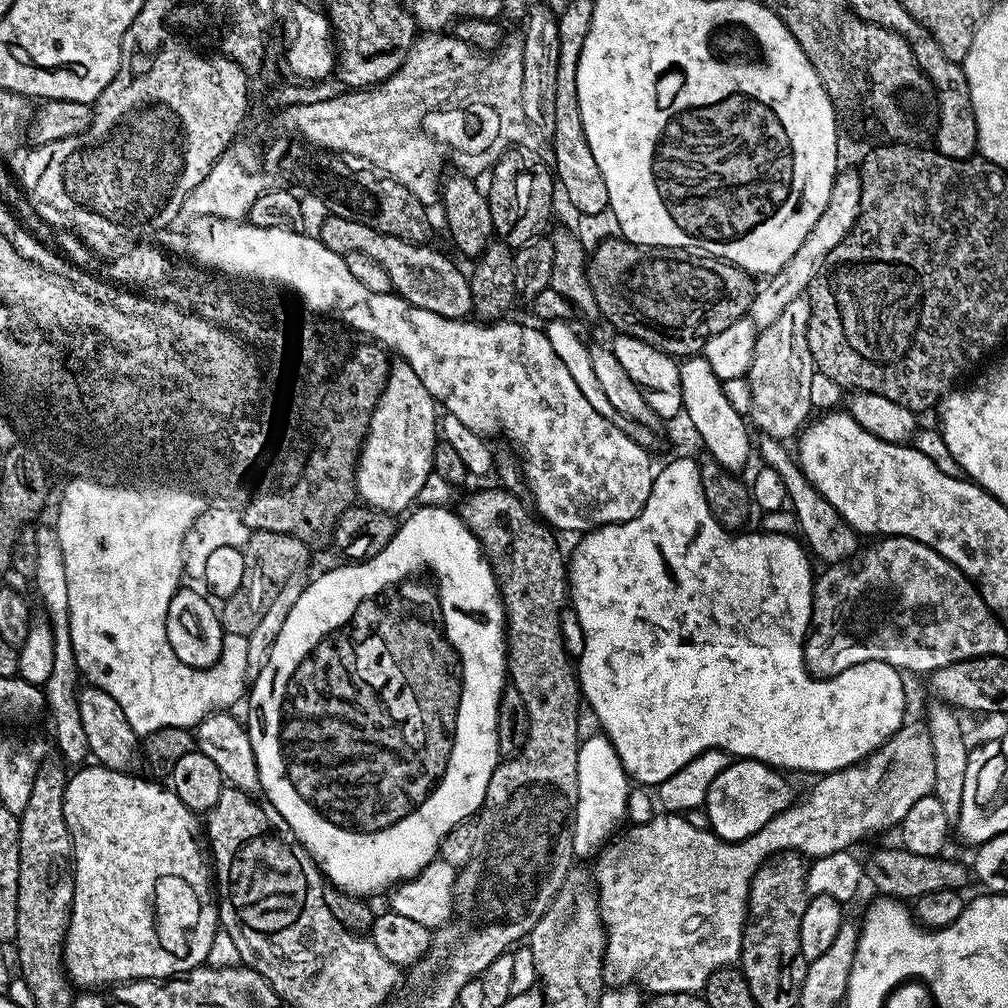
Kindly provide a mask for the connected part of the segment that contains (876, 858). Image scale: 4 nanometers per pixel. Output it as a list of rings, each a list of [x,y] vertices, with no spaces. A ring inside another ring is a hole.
[[[903,846],[896,848],[880,848],[872,851],[863,859],[865,879],[872,882],[880,890],[881,895],[891,899],[915,900],[922,894],[930,894],[933,890],[954,889],[963,891],[970,882],[969,870],[960,862],[946,858],[947,856],[928,856],[914,854]]]

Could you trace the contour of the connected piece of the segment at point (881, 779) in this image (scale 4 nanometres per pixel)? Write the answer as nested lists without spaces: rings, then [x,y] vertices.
[[[923,719],[911,720],[901,724],[900,729],[881,748],[876,748],[859,764],[821,775],[808,796],[801,800],[799,797],[744,841],[724,841],[707,827],[699,828],[691,824],[684,814],[656,814],[645,824],[625,827],[595,857],[596,869],[590,872],[600,898],[604,931],[608,933],[604,947],[604,980],[612,986],[635,982],[648,994],[681,991],[680,931],[683,928],[692,928],[693,938],[700,943],[701,981],[708,980],[714,970],[735,965],[740,959],[744,920],[748,917],[750,882],[767,860],[782,852],[798,852],[805,858],[847,852],[853,847],[851,844],[883,828],[895,829],[918,798],[933,795],[934,751],[928,727]]]

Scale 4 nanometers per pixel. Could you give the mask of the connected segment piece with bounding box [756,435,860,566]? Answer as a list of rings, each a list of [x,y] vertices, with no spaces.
[[[761,435],[759,439],[756,444],[757,455],[760,454],[761,463],[765,467],[777,470],[778,474],[781,475],[783,484],[787,488],[790,508],[795,515],[799,533],[802,532],[801,537],[811,555],[815,559],[816,557],[820,558],[824,561],[822,563],[830,566],[851,559],[859,551],[859,535],[834,510],[834,506],[831,506],[814,490],[812,484],[805,478],[804,472],[801,471],[799,463],[793,458],[791,451],[786,450],[787,445],[783,441],[765,435]]]

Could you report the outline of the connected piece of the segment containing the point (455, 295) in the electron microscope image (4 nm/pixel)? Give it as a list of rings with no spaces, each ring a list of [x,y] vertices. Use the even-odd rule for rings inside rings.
[[[333,214],[327,216],[320,224],[320,232],[318,231],[318,238],[324,243],[326,250],[334,250],[334,254],[342,257],[349,256],[352,252],[361,252],[363,256],[378,262],[378,266],[386,270],[389,285],[396,295],[416,308],[430,310],[447,320],[462,320],[472,312],[468,276],[456,269],[456,264],[450,257],[435,252],[431,246],[412,244],[402,238],[379,233],[351,218]]]

